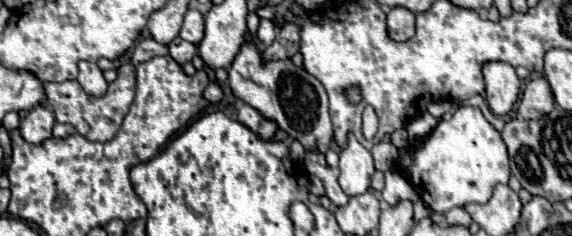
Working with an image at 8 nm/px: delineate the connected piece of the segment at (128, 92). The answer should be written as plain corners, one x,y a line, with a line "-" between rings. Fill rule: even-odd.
123,64
117,70
117,80
111,82
109,90
99,98
87,94
79,86
77,80
67,80
67,82
61,82
61,84
47,82
45,84
45,94
47,94
47,102
55,108
57,122
71,124
87,140
109,142
109,140
113,140
113,136
121,128
123,118
129,112
129,106
131,106
131,102
135,98
135,66
133,64

